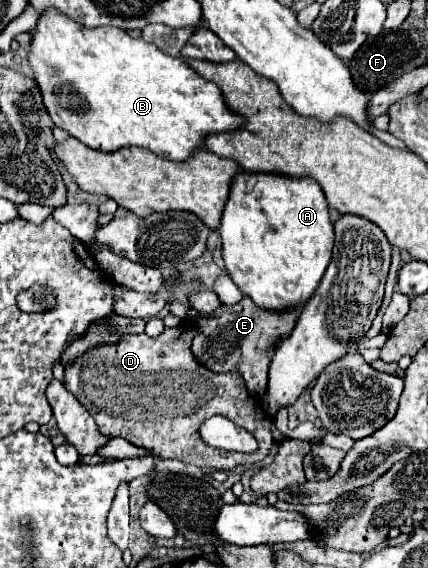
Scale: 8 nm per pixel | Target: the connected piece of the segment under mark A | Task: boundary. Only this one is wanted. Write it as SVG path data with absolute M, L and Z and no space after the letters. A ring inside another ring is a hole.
M240 173L232 183L222 223L222 259L238 289L266 311L300 309L316 291L334 245L328 203L314 179Z

